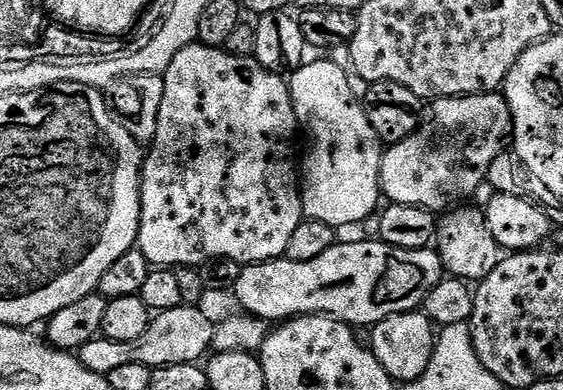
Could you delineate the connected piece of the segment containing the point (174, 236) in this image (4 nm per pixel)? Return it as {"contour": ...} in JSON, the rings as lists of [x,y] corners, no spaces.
{"contour":[[[200,42],[189,44],[185,49],[180,50],[176,54],[173,61],[169,63],[169,67],[163,73],[165,82],[165,92],[169,96],[169,148],[152,148],[148,149],[147,155],[143,160],[143,175],[141,177],[141,225],[137,231],[136,247],[149,259],[150,265],[153,266],[177,266],[173,264],[193,264],[201,255],[206,252],[207,255],[213,256],[209,258],[220,258],[223,260],[235,260],[238,265],[248,266],[251,264],[264,264],[266,260],[275,260],[285,256],[287,250],[287,242],[291,242],[291,234],[295,234],[295,230],[300,226],[303,219],[303,209],[301,206],[301,188],[293,185],[293,179],[298,179],[299,172],[293,169],[293,160],[289,155],[293,152],[293,135],[296,134],[297,128],[299,132],[299,117],[297,111],[293,109],[293,100],[289,97],[289,85],[276,72],[270,72],[269,69],[261,67],[256,59],[248,56],[232,56],[229,52],[222,50],[217,46],[210,46]]]}

